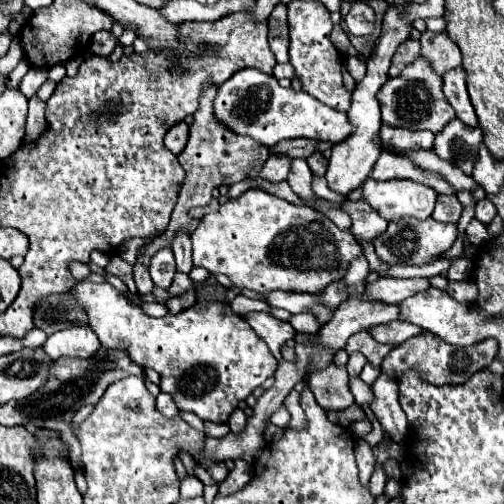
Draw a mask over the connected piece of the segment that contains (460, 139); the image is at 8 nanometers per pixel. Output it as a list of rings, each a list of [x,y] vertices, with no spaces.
[[[453,120],[435,136],[435,154],[453,162],[465,174],[473,174],[477,162],[477,150],[483,144],[483,130],[465,126],[461,120]]]

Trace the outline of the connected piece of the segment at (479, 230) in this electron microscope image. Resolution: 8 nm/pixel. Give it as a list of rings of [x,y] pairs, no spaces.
[[[473,218],[467,226],[467,238],[471,244],[481,246],[485,242],[489,242],[489,234],[487,234],[487,226],[483,222],[479,222],[477,218]]]

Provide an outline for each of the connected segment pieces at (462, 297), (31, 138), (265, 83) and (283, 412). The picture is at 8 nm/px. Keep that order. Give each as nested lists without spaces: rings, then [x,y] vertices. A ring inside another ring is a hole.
[[[449,280],[449,286],[447,286],[447,292],[459,300],[459,302],[473,302],[475,296],[477,296],[477,286],[473,280],[463,280],[463,282],[453,282]]]
[[[37,96],[29,98],[29,118],[27,118],[27,132],[25,132],[25,142],[27,144],[35,142],[41,136],[41,132],[45,130],[45,126],[47,126],[45,106],[47,106],[47,102],[43,102]]]
[[[255,68],[239,70],[219,86],[213,100],[213,114],[235,134],[251,136],[267,148],[273,148],[277,142],[291,138],[315,138],[337,144],[353,132],[345,112],[329,108],[305,90],[295,92],[293,88],[283,88],[273,76],[265,76]]]
[[[281,405],[280,408],[272,414],[269,421],[275,426],[284,429],[290,421],[290,414],[285,406]]]

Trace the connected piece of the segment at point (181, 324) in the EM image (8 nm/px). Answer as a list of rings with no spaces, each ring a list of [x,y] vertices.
[[[89,280],[77,282],[71,288],[73,300],[81,304],[89,318],[89,326],[107,348],[125,348],[129,358],[139,366],[151,366],[161,376],[161,392],[171,394],[179,410],[195,412],[205,422],[225,424],[237,404],[275,374],[277,360],[263,338],[237,316],[229,304],[219,300],[223,286],[203,286],[209,296],[199,294],[195,306],[177,316],[151,318],[137,304],[131,304],[109,282],[95,284]]]

